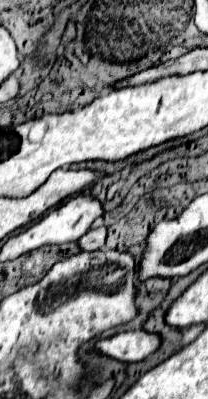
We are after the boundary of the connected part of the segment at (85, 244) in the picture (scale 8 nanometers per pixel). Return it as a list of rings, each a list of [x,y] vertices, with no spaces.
[[[105,226],[93,228],[93,230],[89,230],[85,236],[81,236],[81,238],[77,240],[77,244],[79,244],[81,250],[99,250],[99,248],[103,248],[103,244],[105,244],[105,236],[107,236],[107,228],[105,228]]]

